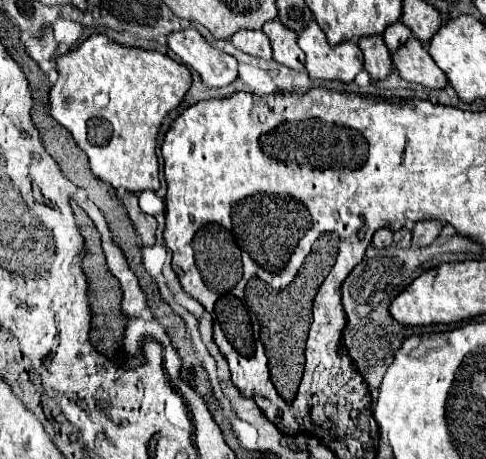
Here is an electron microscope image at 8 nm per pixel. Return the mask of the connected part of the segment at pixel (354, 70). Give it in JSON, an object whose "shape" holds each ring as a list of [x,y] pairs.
{"shape":[[[311,21],[299,35],[299,47],[305,53],[305,69],[311,79],[351,83],[363,69],[363,53],[359,45],[353,41],[329,45],[315,21]]]}

